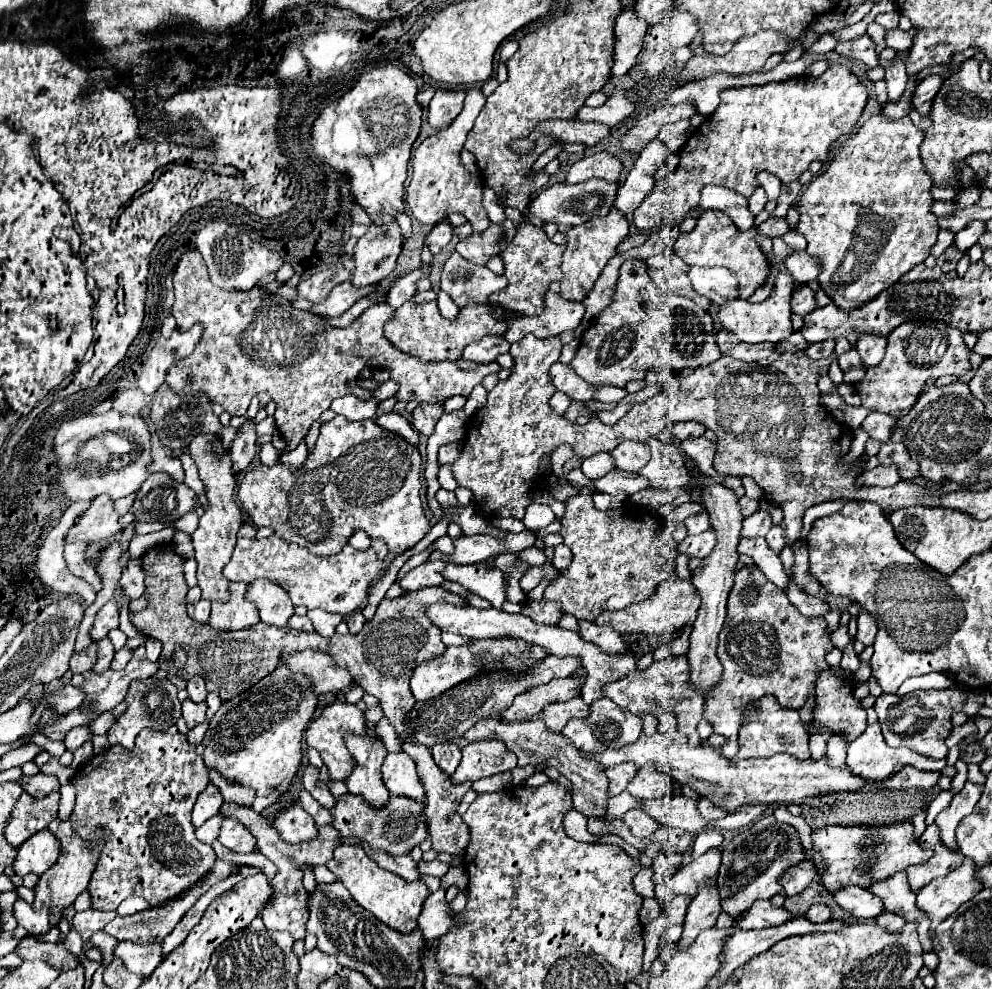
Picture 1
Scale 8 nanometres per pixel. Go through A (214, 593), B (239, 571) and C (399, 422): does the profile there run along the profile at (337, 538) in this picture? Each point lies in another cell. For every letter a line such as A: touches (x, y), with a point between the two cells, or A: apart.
A: touches (240, 508)
B: touches (307, 547)
C: touches (394, 433)

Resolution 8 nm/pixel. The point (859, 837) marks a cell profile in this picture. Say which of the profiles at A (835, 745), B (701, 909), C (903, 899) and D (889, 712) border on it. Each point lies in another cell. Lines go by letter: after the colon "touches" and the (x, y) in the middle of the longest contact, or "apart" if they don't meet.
A: apart
B: apart
C: touches (885, 877)
D: apart

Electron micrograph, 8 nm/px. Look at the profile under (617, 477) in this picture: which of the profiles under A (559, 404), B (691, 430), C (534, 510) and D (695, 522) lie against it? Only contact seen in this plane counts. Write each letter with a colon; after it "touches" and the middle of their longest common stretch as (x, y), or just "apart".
A: apart
B: apart
C: apart
D: apart

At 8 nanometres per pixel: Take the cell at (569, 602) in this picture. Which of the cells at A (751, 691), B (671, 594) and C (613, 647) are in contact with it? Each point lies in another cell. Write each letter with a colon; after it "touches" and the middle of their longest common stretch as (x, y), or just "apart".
A: apart
B: touches (636, 601)
C: touches (586, 619)

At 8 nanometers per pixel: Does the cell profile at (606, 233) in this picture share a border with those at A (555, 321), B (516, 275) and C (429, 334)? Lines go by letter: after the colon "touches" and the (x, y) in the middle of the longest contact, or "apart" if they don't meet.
A: touches (570, 299)
B: touches (560, 262)
C: apart

